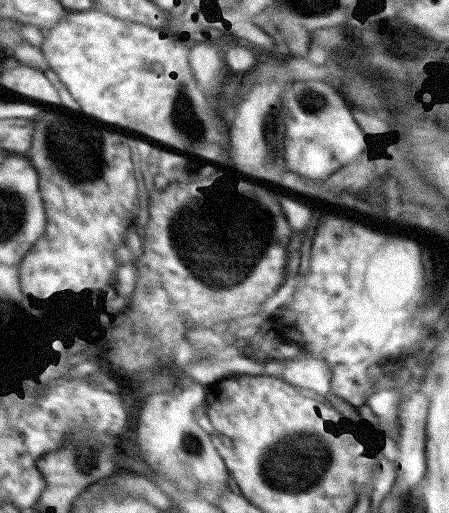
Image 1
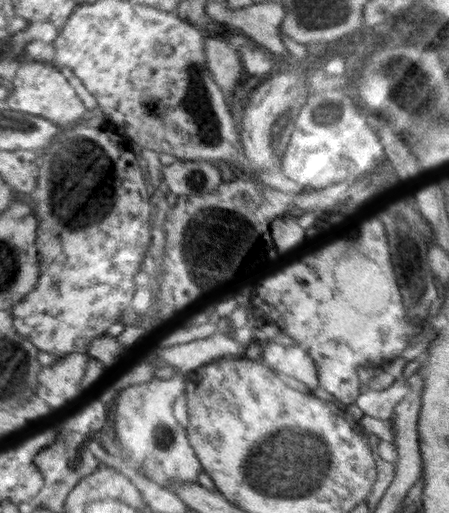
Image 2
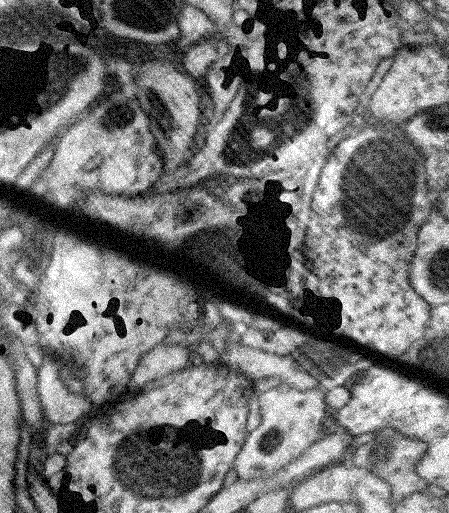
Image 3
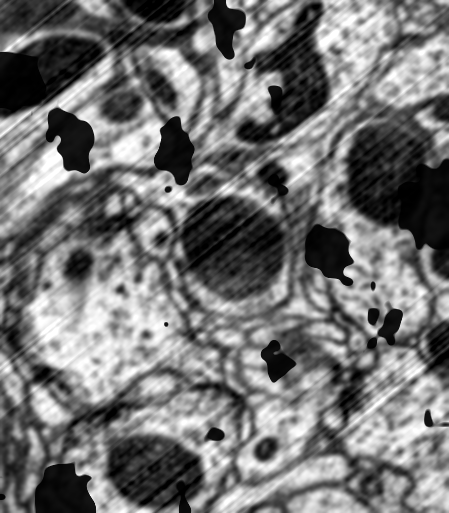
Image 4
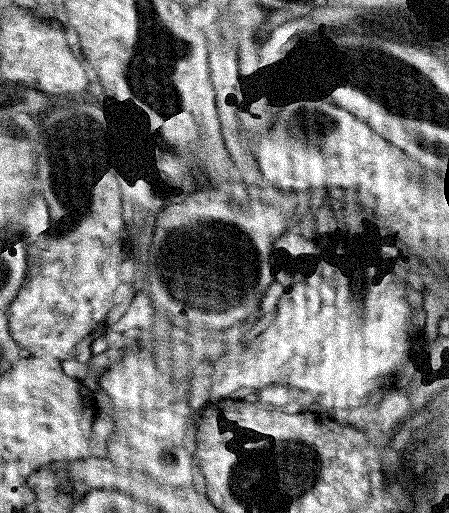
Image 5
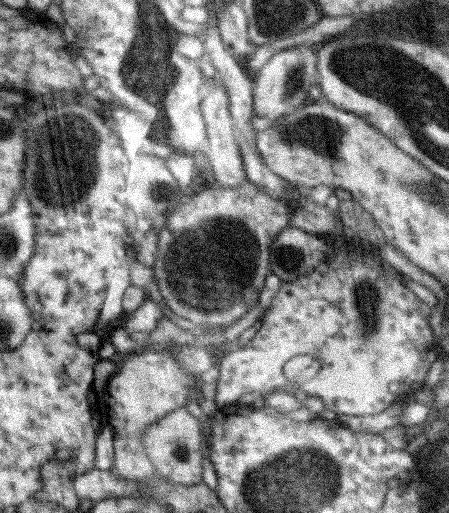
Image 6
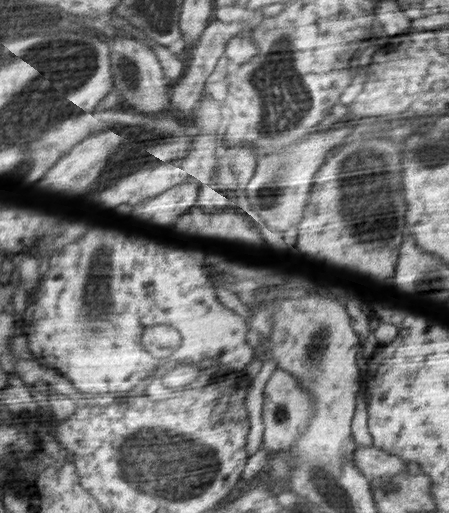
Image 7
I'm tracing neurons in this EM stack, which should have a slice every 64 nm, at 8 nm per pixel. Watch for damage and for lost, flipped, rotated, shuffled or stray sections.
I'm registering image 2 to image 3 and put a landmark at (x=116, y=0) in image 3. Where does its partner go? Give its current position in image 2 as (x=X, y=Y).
(x=339, y=0)

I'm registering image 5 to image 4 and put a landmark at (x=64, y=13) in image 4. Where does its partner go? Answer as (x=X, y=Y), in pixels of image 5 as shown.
(x=371, y=27)

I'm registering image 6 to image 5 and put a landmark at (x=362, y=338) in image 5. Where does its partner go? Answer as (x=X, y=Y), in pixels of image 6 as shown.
(x=372, y=346)

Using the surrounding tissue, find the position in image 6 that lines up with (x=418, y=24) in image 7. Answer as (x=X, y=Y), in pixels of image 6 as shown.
(x=18, y=1)

